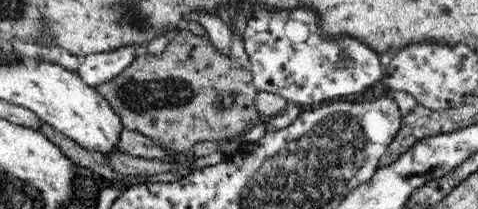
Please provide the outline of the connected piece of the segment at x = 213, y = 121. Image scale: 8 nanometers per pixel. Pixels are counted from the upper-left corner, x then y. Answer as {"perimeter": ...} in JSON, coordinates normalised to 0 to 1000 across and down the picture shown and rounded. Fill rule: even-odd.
{"perimeter":[[[395,139],[377,144],[358,177],[335,263],[305,249],[285,268],[259,340],[238,378],[203,407],[199,431],[247,536],[259,612],[333,675],[343,713],[358,713],[364,732],[381,732],[418,675],[485,665],[496,636],[533,608],[544,569],[544,536],[533,517],[533,464],[544,435],[531,402],[525,344],[502,325],[500,301],[452,239],[437,187],[414,177]]]}

